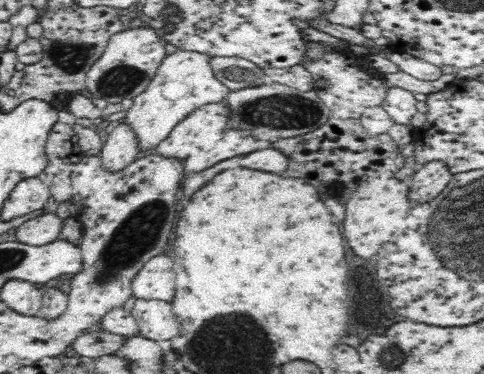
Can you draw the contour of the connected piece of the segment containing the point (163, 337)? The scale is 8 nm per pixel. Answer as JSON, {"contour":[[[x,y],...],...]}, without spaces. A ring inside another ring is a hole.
{"contour":[[[136,299],[131,315],[139,326],[138,334],[165,343],[176,335],[178,322],[171,303],[156,299]]]}

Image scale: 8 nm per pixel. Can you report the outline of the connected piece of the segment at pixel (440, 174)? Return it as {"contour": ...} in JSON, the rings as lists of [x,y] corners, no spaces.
{"contour":[[[433,160],[416,167],[416,172],[408,180],[408,199],[412,204],[425,203],[441,194],[452,180],[453,174],[442,160]]]}

